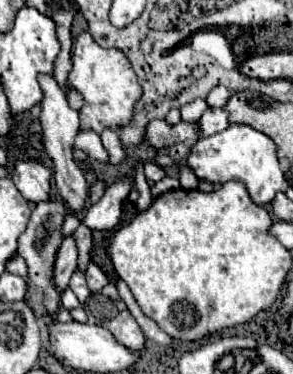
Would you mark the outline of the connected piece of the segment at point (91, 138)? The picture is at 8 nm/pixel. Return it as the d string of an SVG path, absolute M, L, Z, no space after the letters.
M79 131L75 137L75 147L93 159L99 159L99 161L109 159L109 155L107 155L105 147L101 145L101 139L95 131Z

